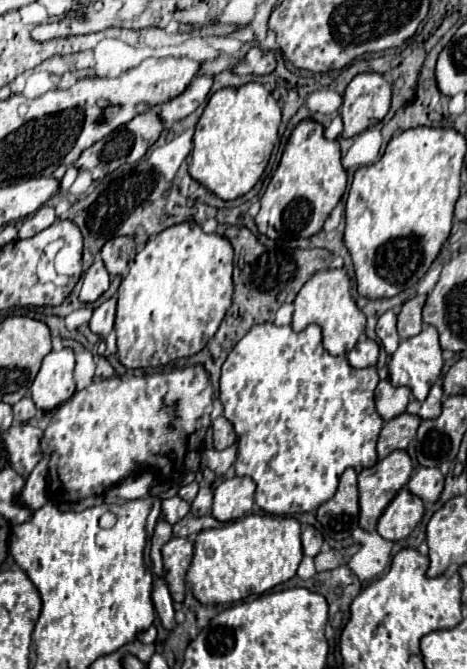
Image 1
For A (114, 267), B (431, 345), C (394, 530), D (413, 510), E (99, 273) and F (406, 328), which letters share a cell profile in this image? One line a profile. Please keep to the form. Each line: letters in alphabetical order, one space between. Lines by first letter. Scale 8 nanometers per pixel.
A
B
C D
E
F

